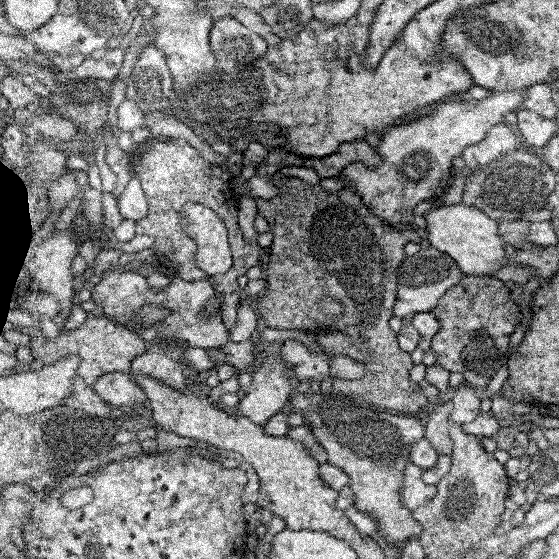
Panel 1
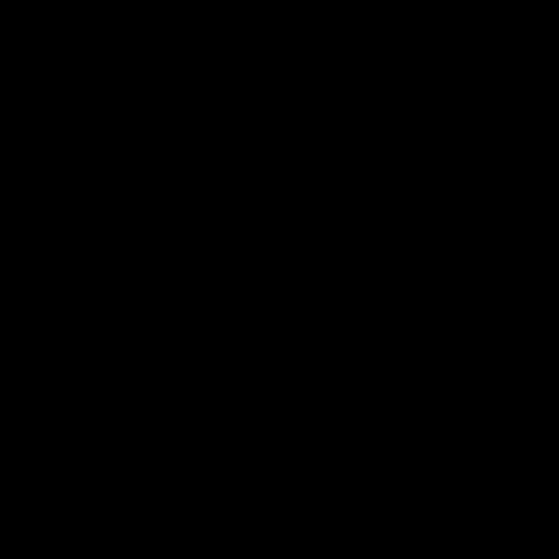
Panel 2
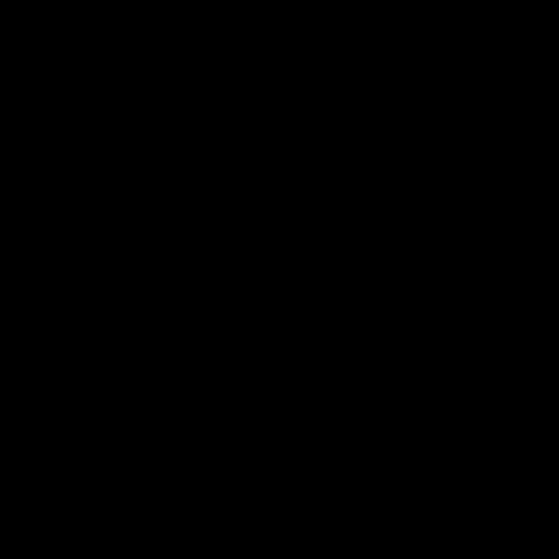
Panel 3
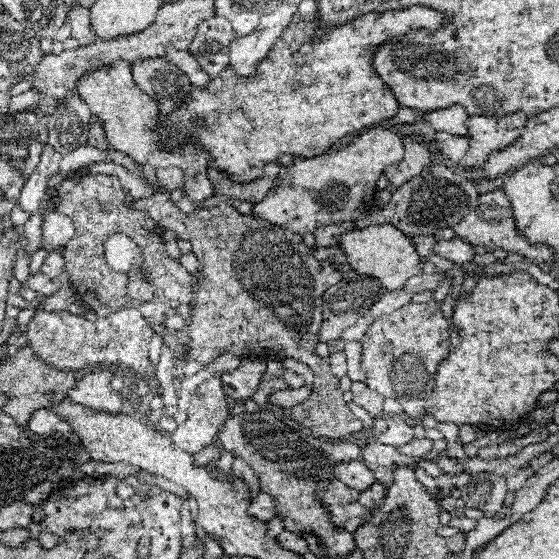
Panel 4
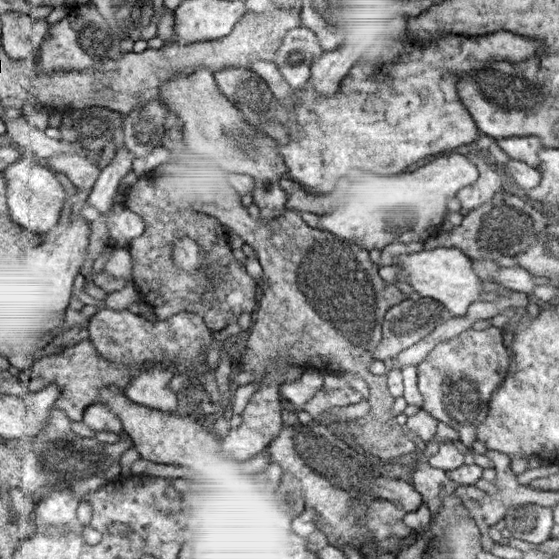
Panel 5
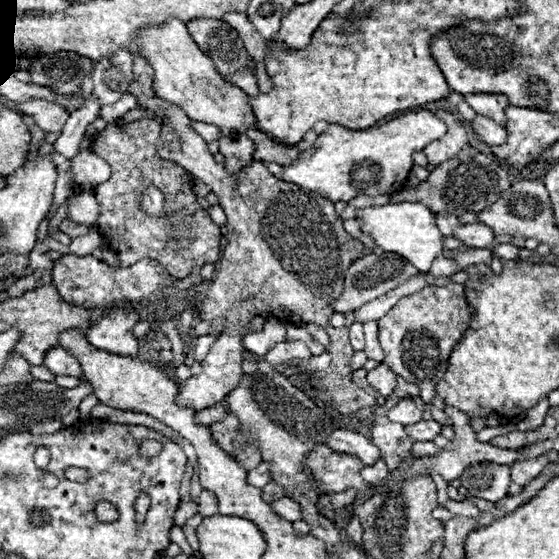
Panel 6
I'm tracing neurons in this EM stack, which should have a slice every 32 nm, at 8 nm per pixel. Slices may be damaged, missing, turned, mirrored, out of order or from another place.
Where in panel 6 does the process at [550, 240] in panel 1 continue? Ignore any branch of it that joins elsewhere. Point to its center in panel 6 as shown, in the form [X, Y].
[475, 236]

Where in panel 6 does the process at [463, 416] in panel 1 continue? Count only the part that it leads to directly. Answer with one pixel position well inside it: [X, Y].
[407, 413]

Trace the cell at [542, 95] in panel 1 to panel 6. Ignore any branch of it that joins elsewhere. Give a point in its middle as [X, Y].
[490, 105]

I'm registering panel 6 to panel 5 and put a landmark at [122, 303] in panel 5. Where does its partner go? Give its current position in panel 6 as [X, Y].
[86, 249]

